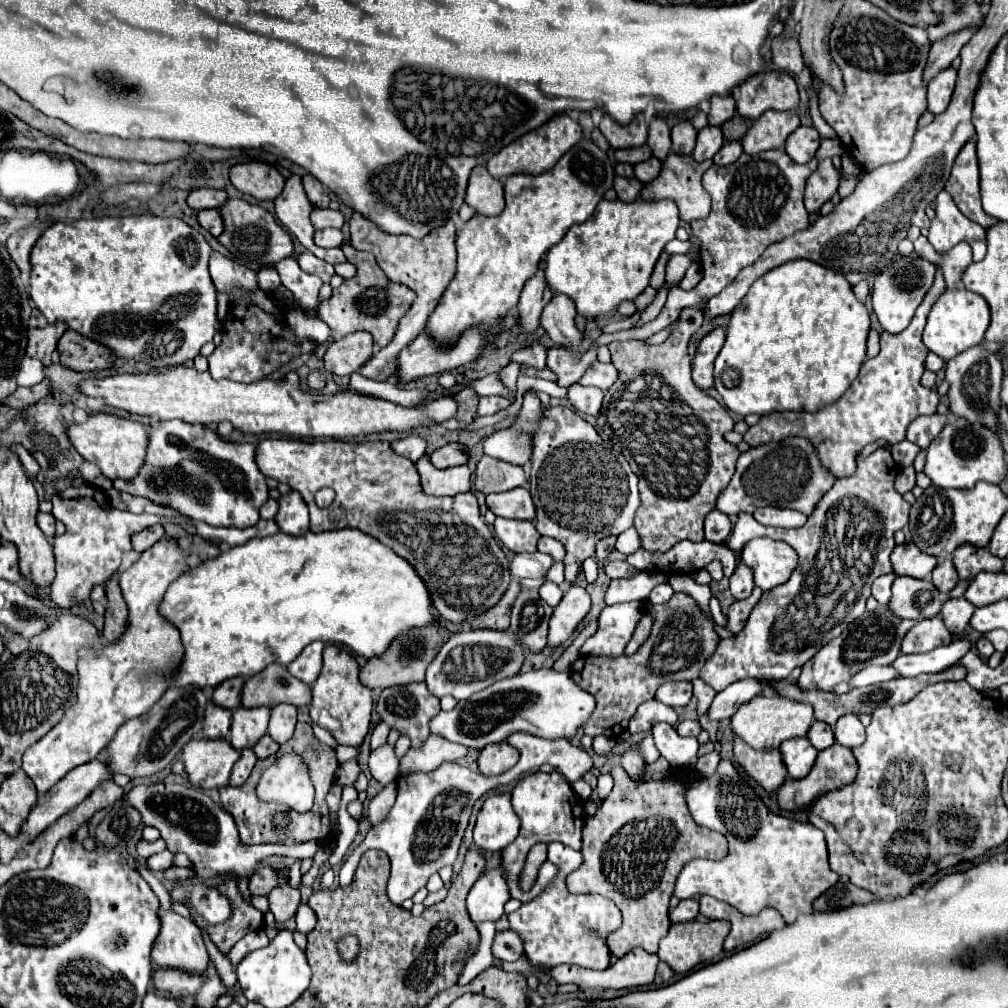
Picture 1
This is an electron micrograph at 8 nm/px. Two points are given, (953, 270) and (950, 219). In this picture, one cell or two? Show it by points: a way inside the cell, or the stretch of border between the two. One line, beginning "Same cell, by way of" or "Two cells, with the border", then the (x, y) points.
Two cells, with the border (936, 252), (942, 255), (948, 253), (959, 243), (968, 242), (973, 249), (973, 262)

